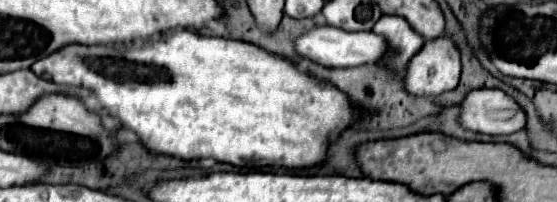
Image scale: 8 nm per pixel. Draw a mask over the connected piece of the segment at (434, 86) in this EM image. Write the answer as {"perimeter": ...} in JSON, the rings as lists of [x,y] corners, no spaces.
{"perimeter":[[[447,36],[427,40],[407,66],[405,88],[415,96],[437,96],[459,82],[461,62],[455,42]]]}

